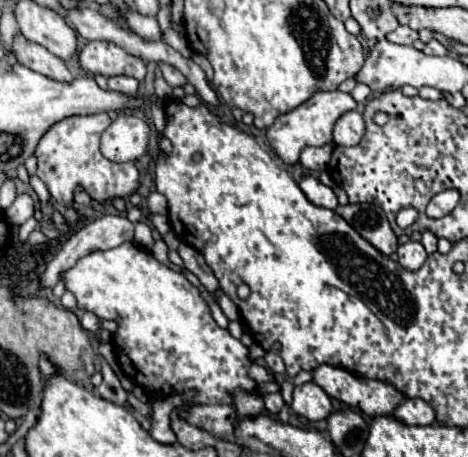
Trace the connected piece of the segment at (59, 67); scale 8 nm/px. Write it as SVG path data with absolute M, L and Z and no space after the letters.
M20 32L14 36L14 42L10 46L10 52L16 56L16 60L30 70L44 74L48 78L54 78L58 82L72 82L72 74L68 72L66 64L56 58L50 50L46 50L40 44L28 42Z

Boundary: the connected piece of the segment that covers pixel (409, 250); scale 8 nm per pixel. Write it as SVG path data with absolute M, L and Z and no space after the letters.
M406 242L406 244L402 244L398 248L398 256L400 256L398 262L406 270L418 270L428 258L428 254L426 254L426 250L424 250L424 246L420 242Z

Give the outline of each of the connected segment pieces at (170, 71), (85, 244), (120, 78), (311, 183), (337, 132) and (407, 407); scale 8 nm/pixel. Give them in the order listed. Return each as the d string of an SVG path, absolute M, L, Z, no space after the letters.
M158 64L158 68L160 68L160 72L162 72L162 76L164 76L164 80L174 88L174 86L184 86L186 84L186 78L180 74L180 70L176 70L174 66L168 66L168 64Z
M102 214L100 218L96 218L94 222L86 224L84 228L80 228L78 232L74 232L66 244L60 248L60 252L48 262L46 270L42 272L40 276L40 288L52 288L56 286L60 280L62 280L62 274L64 270L70 270L82 256L86 254L92 254L96 250L110 250L110 248L116 248L124 242L130 242L134 236L134 224L126 218L126 216L118 216L118 214Z
M118 74L118 76L108 78L108 88L110 88L110 90L118 90L118 92L122 92L122 94L134 96L134 94L138 92L138 88L140 88L140 82L138 82L136 78L128 78L128 76L124 76L124 74Z
M314 176L302 178L300 188L302 188L302 192L306 194L306 198L308 198L312 204L322 206L322 208L328 208L328 210L336 210L336 206L338 206L336 194L332 192L332 188L324 186L318 178L314 178Z
M352 110L338 118L334 126L334 142L338 146L356 146L362 140L364 132L366 132L366 126L364 126L362 114L358 110Z
M406 398L400 402L400 406L392 414L394 418L400 418L400 422L408 426L428 426L434 424L434 410L420 398Z

